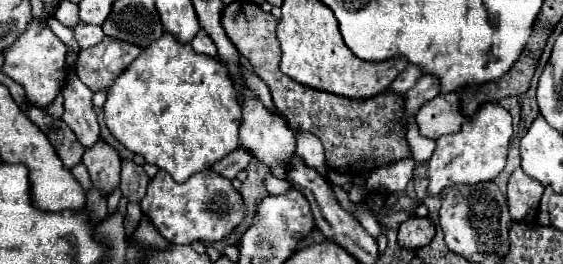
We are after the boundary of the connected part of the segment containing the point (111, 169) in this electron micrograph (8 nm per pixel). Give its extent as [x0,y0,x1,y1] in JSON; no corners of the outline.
[83,140,121,192]

